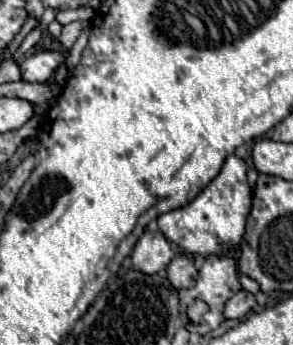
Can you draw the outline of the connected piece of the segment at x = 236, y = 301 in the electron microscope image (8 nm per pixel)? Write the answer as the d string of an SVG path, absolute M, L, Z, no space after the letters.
M240 290L238 294L234 294L228 302L226 302L226 306L224 306L224 318L226 320L232 320L232 318L244 318L248 312L250 312L250 308L256 304L256 300L254 300L254 296L250 294L250 292L246 292L246 290Z

